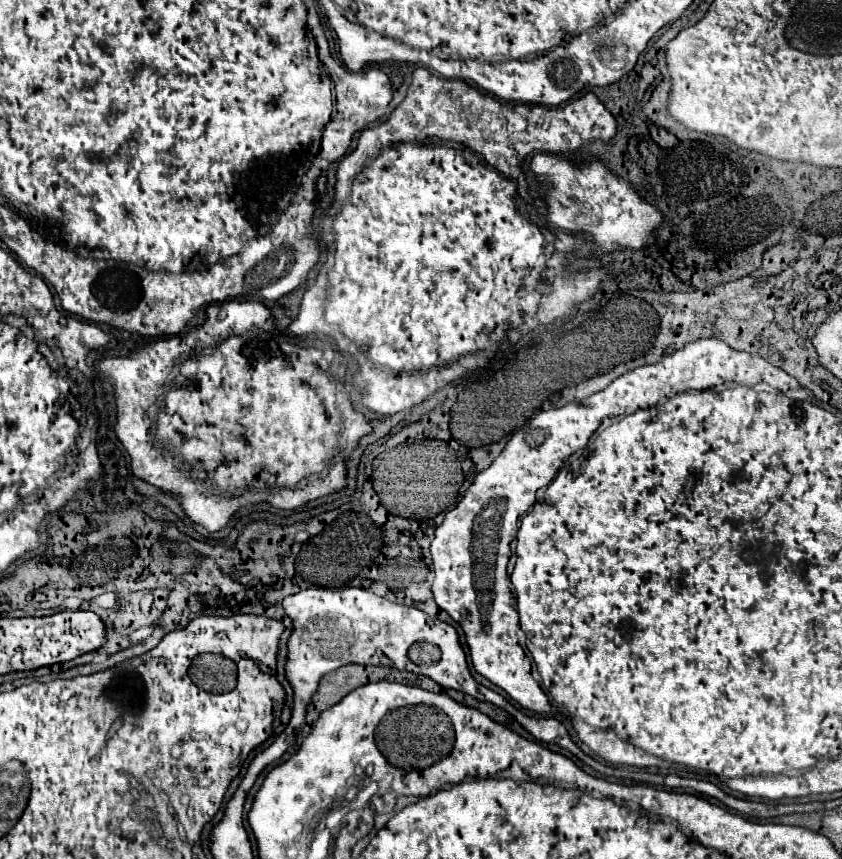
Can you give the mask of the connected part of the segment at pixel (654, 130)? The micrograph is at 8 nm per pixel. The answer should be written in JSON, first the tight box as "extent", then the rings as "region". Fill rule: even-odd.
{"extent":[649,126,679,148],"region":[[[649,126],[649,130],[651,130],[651,138],[661,146],[661,148],[673,148],[679,140],[671,134],[671,132],[667,132],[665,128],[657,128],[657,126]]]}

